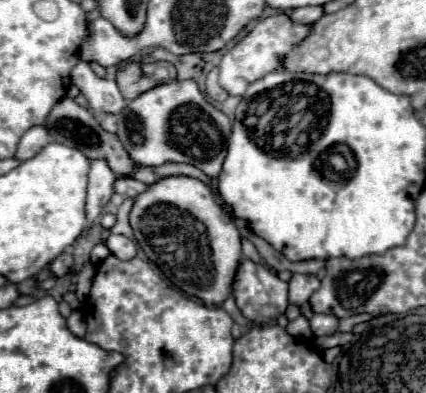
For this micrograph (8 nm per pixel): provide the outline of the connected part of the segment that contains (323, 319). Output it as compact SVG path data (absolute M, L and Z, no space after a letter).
M313 315L311 317L311 329L315 337L331 335L337 331L337 327L339 327L339 319L335 319L335 315Z

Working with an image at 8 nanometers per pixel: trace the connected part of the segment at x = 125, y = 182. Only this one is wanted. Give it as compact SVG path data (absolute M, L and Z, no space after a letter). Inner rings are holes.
M117 179L115 181L115 193L119 195L127 195L127 197L137 197L143 191L147 191L147 185L135 179Z

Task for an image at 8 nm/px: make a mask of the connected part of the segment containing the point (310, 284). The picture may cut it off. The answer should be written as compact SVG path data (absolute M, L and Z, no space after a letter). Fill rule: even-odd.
M295 273L289 281L289 303L303 305L319 289L319 283L321 281L319 281L317 275L299 275L299 273Z

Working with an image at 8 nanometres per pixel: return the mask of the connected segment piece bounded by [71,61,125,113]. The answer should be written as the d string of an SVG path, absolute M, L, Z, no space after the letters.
M79 61L75 65L75 69L71 71L71 81L85 95L85 99L89 101L89 107L93 111L119 113L125 107L125 99L117 87L115 79L103 79L99 75L95 75L93 69L85 61Z

